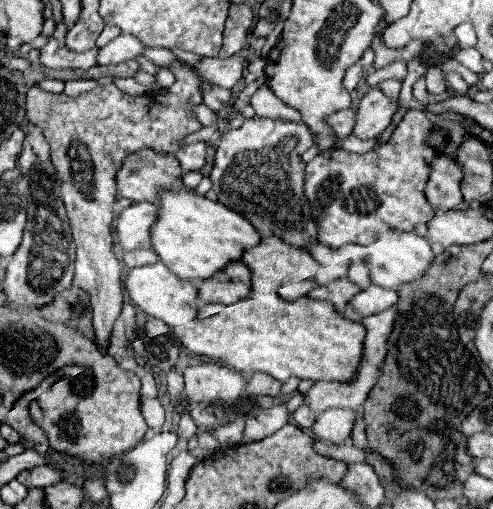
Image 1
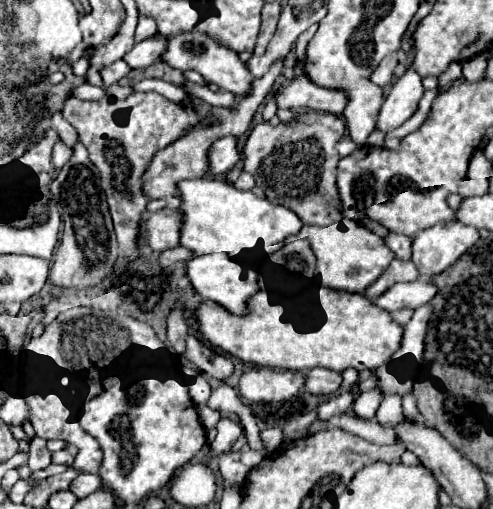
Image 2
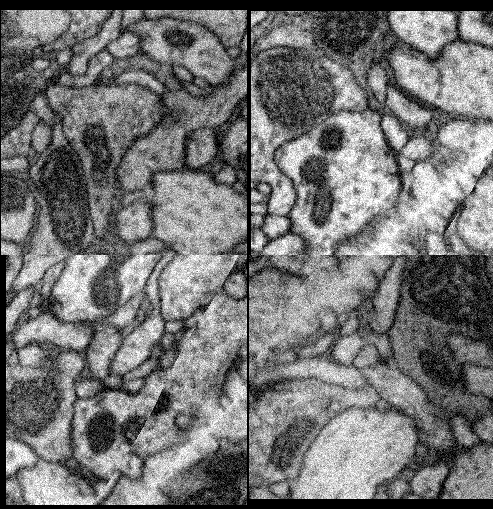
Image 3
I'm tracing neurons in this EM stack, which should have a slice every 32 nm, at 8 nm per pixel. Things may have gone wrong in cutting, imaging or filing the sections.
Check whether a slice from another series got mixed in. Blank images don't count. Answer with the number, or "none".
none

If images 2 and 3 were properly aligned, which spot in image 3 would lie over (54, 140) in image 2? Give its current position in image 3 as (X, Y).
(35, 126)

